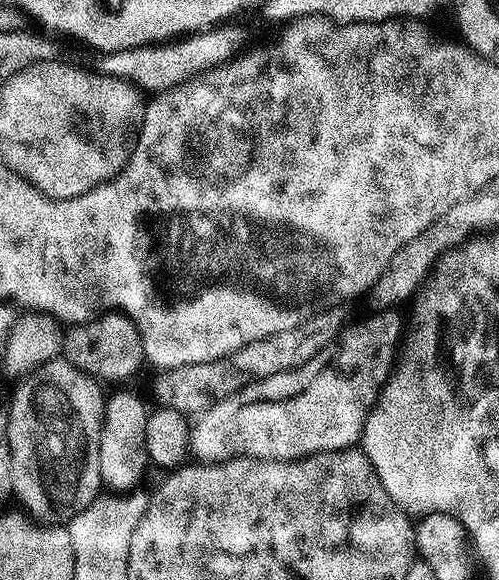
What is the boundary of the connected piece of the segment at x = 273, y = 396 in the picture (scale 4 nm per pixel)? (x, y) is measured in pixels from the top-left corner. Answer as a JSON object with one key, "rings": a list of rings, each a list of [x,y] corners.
{"rings":[[[396,310],[378,311],[362,323],[346,326],[334,342],[328,343],[311,361],[287,373],[275,373],[263,381],[247,385],[239,393],[219,401],[196,416],[191,427],[189,450],[202,464],[225,463],[228,459],[305,459],[321,451],[352,448],[365,432],[369,410],[376,403],[381,386],[389,379],[399,344],[403,339],[403,319]]]}

